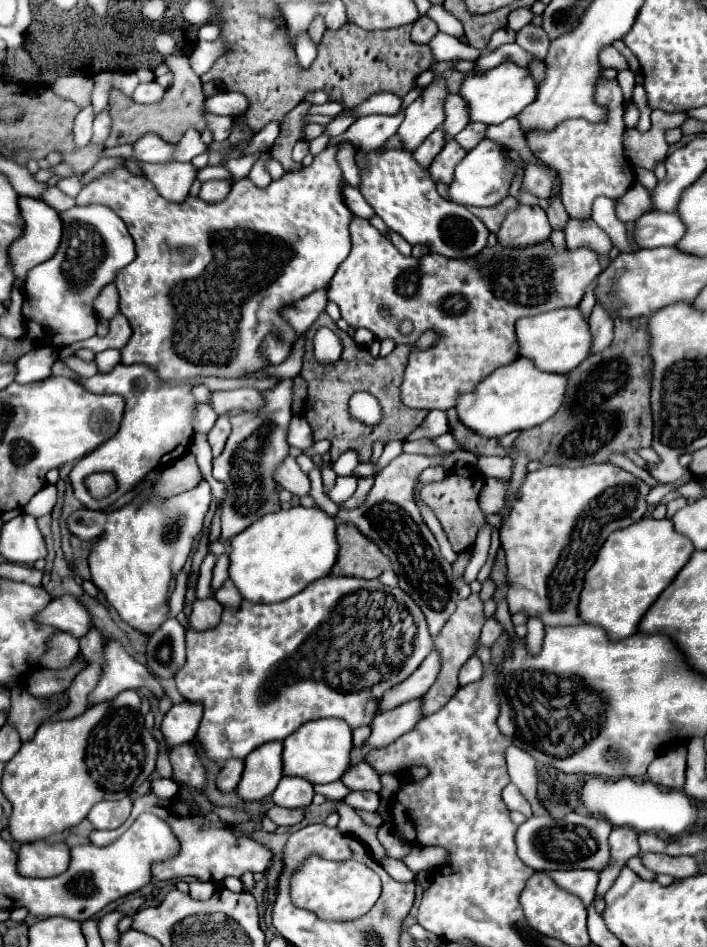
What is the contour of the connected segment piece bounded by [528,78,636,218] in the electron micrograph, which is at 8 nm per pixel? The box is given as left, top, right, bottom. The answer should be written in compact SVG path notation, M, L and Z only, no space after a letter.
M602 78L596 86L596 102L600 106L608 108L608 118L602 124L590 124L586 120L566 120L550 134L544 134L544 132L528 134L528 146L534 152L534 156L540 158L546 166L554 168L560 174L560 182L562 182L560 196L562 196L562 204L564 204L566 212L570 214L570 218L590 218L592 202L596 200L596 196L620 198L636 182L634 168L628 162L628 158L624 158L624 146L622 146L622 136L626 130L624 118L622 118L624 116L624 98L622 98L622 90L620 90L618 82Z

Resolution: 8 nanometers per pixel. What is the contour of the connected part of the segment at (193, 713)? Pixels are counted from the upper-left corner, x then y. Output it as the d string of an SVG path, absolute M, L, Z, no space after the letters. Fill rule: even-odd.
M180 702L170 708L160 726L170 748L182 742L192 742L196 738L202 712L204 708L200 702Z

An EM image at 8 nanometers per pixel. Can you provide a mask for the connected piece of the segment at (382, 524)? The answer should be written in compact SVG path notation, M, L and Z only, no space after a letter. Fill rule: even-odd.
M466 450L452 452L444 458L400 454L384 470L380 470L372 486L372 492L368 492L368 498L364 500L362 506L352 510L338 506L336 514L338 520L356 524L360 532L364 532L364 536L374 540L380 546L380 550L388 556L390 568L398 574L398 586L406 590L412 596L412 600L416 600L416 604L420 606L420 610L428 620L432 636L440 634L444 622L448 622L448 618L456 610L460 582L454 578L450 562L440 554L436 538L432 536L432 532L428 530L428 526L420 516L420 510L412 498L412 482L424 468L432 464L442 464L446 470L452 470L454 466L474 466L476 460L478 458Z

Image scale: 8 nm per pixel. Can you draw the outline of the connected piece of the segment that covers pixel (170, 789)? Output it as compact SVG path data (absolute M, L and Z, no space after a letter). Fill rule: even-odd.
M156 780L150 786L158 798L174 798L178 794L178 784L172 780Z

